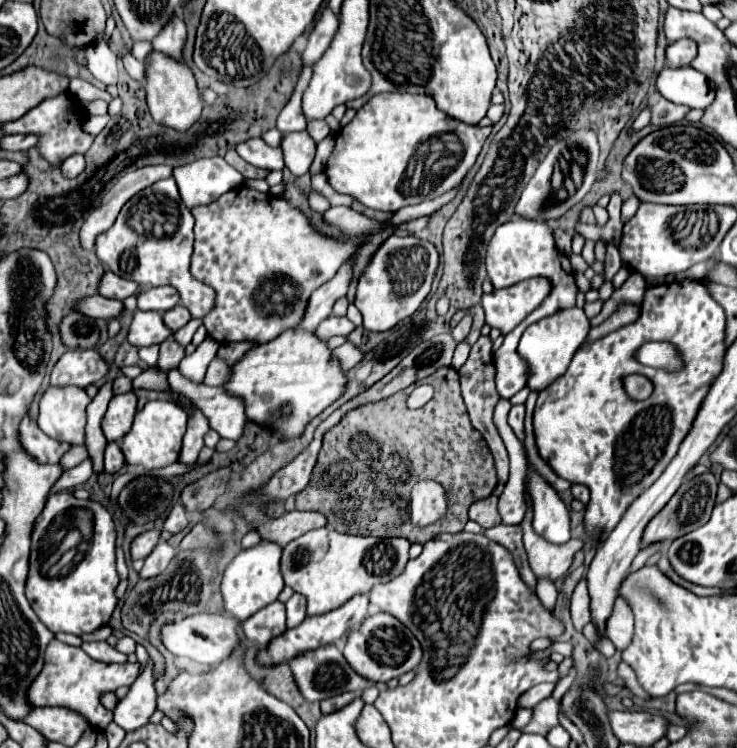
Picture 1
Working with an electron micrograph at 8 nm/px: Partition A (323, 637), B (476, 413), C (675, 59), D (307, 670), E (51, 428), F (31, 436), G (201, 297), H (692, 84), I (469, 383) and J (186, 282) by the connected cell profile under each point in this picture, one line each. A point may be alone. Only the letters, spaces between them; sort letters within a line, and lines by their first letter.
A
B I
C
D
E
F
G J
H

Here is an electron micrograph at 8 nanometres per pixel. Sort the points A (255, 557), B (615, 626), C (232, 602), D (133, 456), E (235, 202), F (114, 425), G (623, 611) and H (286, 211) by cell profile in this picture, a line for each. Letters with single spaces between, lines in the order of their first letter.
A C
B G
D
E H
F

